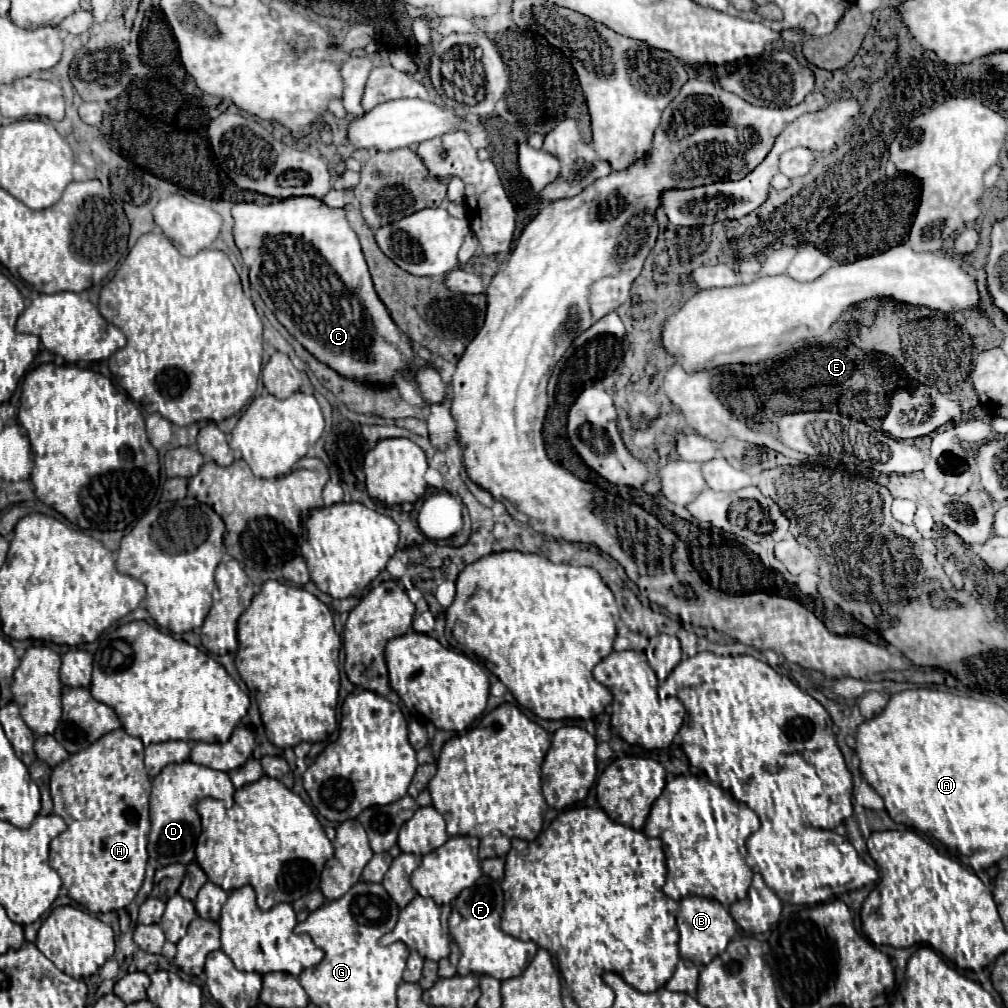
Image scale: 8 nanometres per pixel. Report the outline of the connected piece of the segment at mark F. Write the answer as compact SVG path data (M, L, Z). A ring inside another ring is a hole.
M481 876L471 888L465 888L453 902L449 916L449 932L461 950L461 960L457 964L457 974L487 974L497 980L507 980L519 976L533 960L539 946L535 942L517 940L501 930L503 914L503 890L501 884L489 876Z

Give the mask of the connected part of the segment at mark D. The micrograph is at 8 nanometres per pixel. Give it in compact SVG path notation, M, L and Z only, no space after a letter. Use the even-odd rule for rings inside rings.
M185 760L181 764L167 764L155 778L149 798L151 829L147 852L157 862L157 866L169 864L189 864L195 858L195 844L201 834L201 820L197 814L197 802L203 798L225 800L233 806L233 782L227 772L205 768Z

